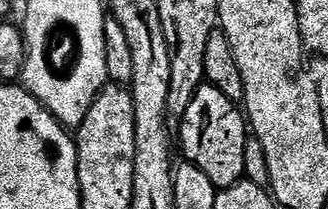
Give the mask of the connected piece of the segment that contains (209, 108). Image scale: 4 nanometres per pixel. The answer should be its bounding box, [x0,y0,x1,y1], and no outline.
[180,84,248,188]

